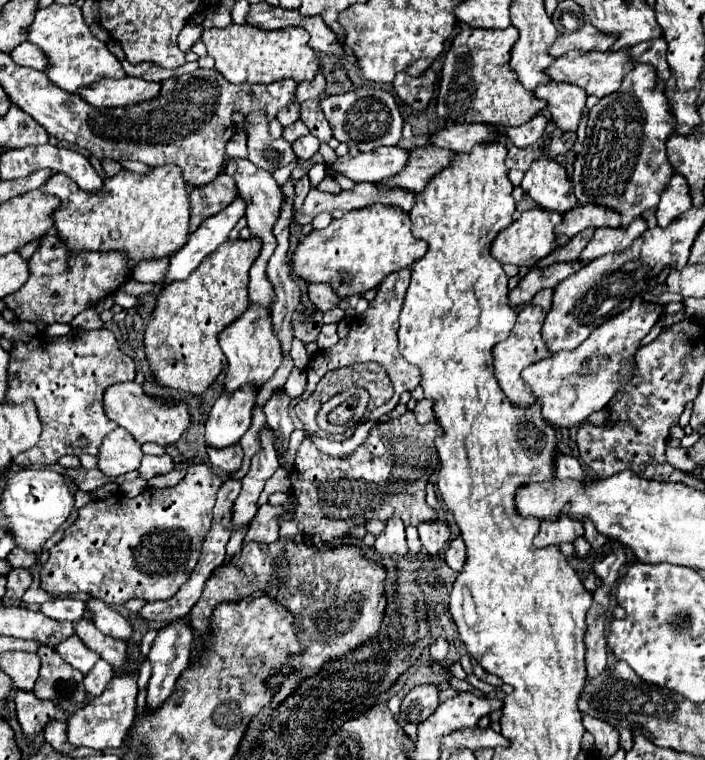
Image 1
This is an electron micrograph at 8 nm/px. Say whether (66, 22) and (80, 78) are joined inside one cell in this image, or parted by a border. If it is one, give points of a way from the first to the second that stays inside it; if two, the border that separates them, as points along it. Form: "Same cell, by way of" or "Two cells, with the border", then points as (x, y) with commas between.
Same cell, by way of (54, 43), (69, 77)

